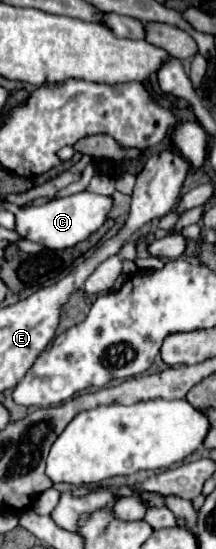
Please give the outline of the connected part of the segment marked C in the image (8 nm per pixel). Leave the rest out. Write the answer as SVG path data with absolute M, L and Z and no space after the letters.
M82 191L76 195L52 199L44 205L34 207L18 207L16 211L16 233L22 239L34 241L46 249L58 251L74 247L76 243L88 239L108 217L108 211L112 207L112 199L104 195L96 195L90 191Z

